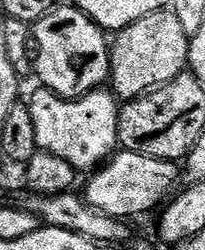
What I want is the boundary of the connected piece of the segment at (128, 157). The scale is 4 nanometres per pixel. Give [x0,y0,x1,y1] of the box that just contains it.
[85,150,181,221]

